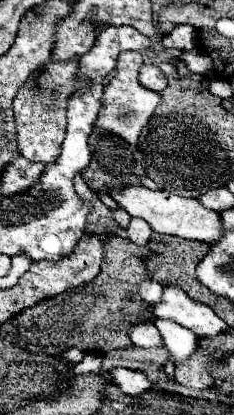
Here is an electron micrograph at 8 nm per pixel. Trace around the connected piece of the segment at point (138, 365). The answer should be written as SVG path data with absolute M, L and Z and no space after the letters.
M130 345L126 349L114 349L102 353L102 371L110 373L116 367L142 369L152 381L156 381L160 369L168 363L168 359L170 359L170 351L164 345L152 349Z

